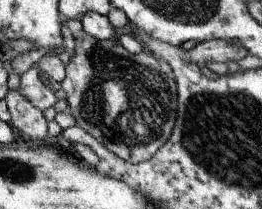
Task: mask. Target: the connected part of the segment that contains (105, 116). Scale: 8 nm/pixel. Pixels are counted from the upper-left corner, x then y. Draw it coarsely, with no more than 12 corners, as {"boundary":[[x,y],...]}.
{"boundary":[[78,19],[61,88],[80,128],[122,160],[166,144],[174,77]]}

